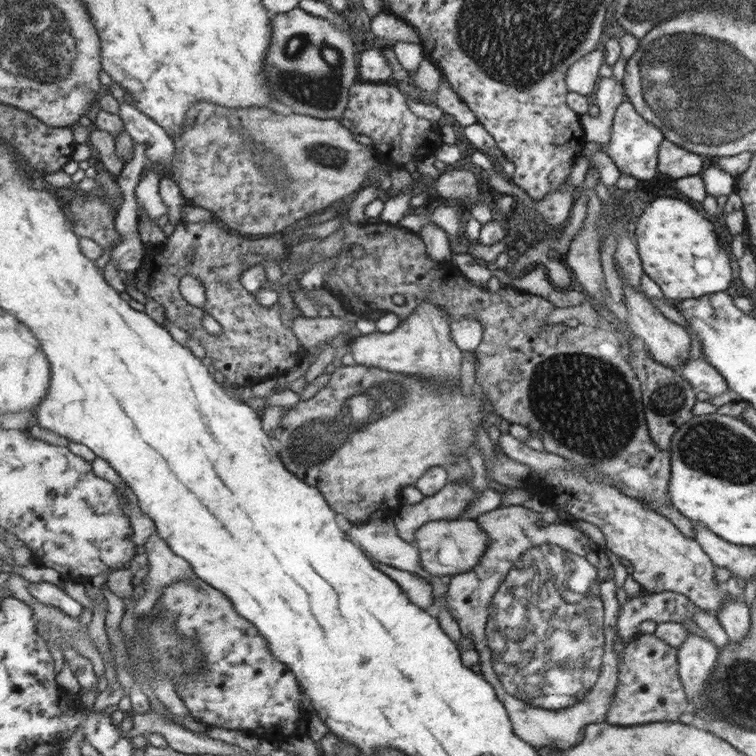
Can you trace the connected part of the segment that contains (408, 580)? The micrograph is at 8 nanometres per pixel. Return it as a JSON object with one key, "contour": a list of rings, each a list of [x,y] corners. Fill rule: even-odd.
{"contour":[[[369,557],[373,566],[382,568],[382,571],[390,577],[391,580],[397,581],[399,588],[406,593],[406,596],[414,602],[422,610],[430,611],[432,606],[432,594],[431,594],[431,583],[413,574],[412,572],[405,572],[403,570],[397,570],[391,568],[386,564],[380,566],[380,562],[376,562]]]}

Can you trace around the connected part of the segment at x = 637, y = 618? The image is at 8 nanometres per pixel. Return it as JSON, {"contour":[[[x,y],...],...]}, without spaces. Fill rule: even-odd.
{"contour":[[[671,591],[642,592],[623,604],[618,616],[618,633],[621,644],[633,643],[637,624],[643,620],[659,622],[683,622],[691,619],[698,608],[686,597]]]}

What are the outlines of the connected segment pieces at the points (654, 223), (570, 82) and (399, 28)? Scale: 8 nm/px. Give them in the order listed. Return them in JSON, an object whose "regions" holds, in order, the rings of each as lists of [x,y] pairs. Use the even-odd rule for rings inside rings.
{"regions":[[[[675,198],[653,200],[637,218],[635,238],[643,272],[661,288],[667,299],[695,299],[729,288],[733,270],[727,252],[721,248],[711,222],[701,218],[689,204]]],[[[599,49],[588,52],[581,59],[574,62],[566,74],[566,83],[569,92],[576,92],[585,96],[595,90],[599,80],[597,70],[603,64],[603,54]]],[[[381,10],[370,18],[369,30],[377,38],[385,40],[389,47],[397,41],[420,43],[420,36],[412,26],[387,11]]]]}

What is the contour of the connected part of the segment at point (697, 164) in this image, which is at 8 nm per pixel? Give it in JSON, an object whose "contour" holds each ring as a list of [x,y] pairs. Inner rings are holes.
{"contour":[[[662,140],[657,152],[657,172],[669,178],[685,178],[699,175],[703,168],[703,157],[689,152],[670,140]]]}

